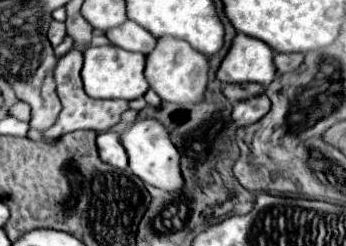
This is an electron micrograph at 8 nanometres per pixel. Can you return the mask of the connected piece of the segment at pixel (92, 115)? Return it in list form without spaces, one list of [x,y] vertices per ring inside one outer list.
[[[72,49],[68,55],[58,59],[54,77],[56,77],[56,85],[58,85],[58,97],[62,101],[62,113],[60,113],[56,125],[50,127],[48,131],[44,131],[46,137],[62,137],[62,135],[78,131],[78,129],[92,129],[96,133],[102,133],[102,131],[108,131],[110,127],[118,125],[122,115],[128,111],[128,101],[100,101],[100,99],[88,97],[82,87],[82,77],[80,77],[82,65],[84,65],[84,57],[76,49]]]

